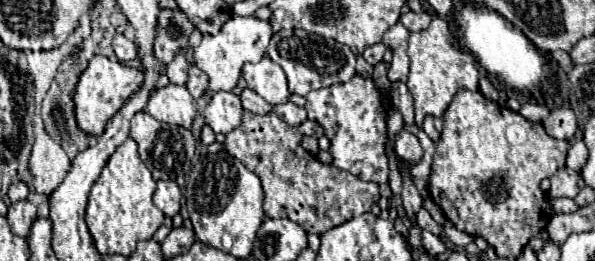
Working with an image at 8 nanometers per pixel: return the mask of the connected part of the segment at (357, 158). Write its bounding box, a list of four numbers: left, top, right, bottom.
[306,77,388,183]

